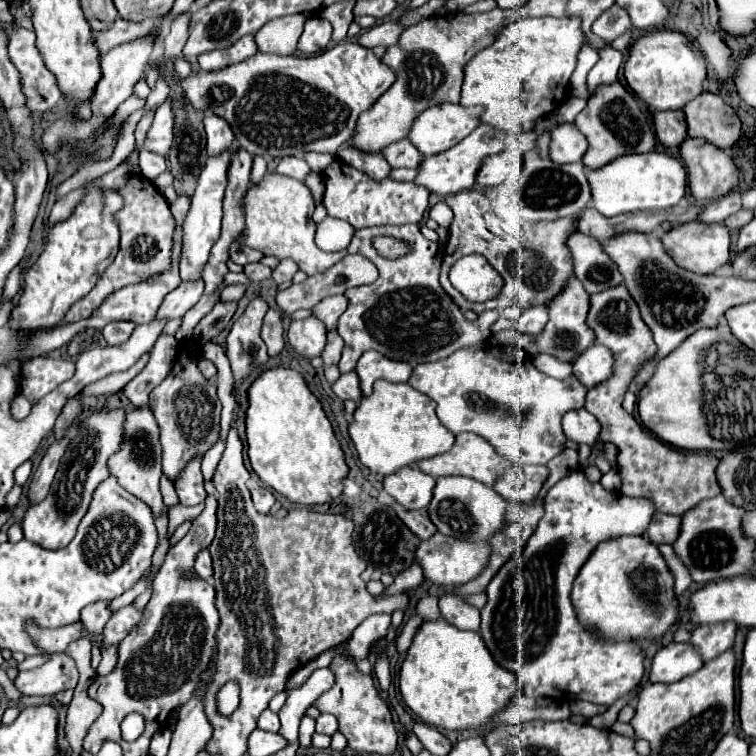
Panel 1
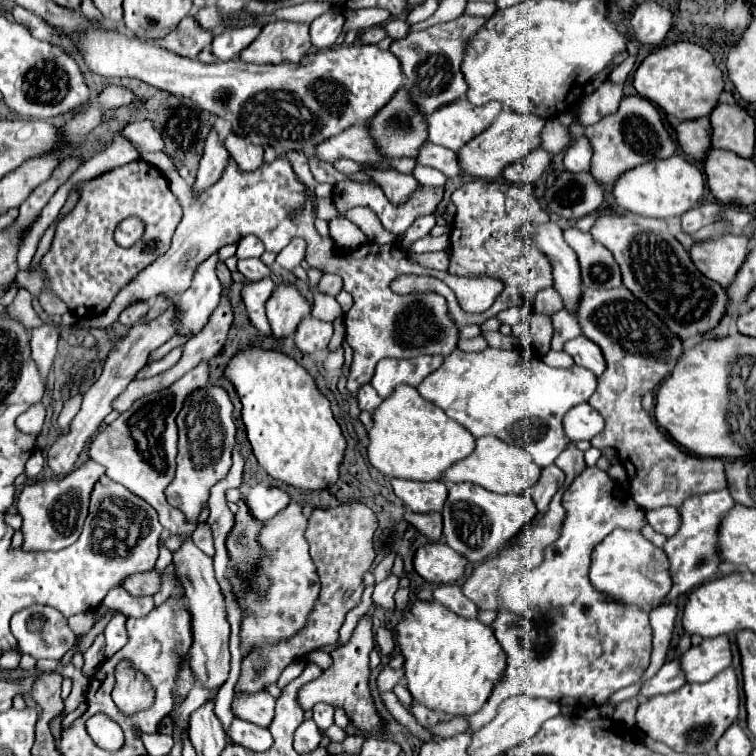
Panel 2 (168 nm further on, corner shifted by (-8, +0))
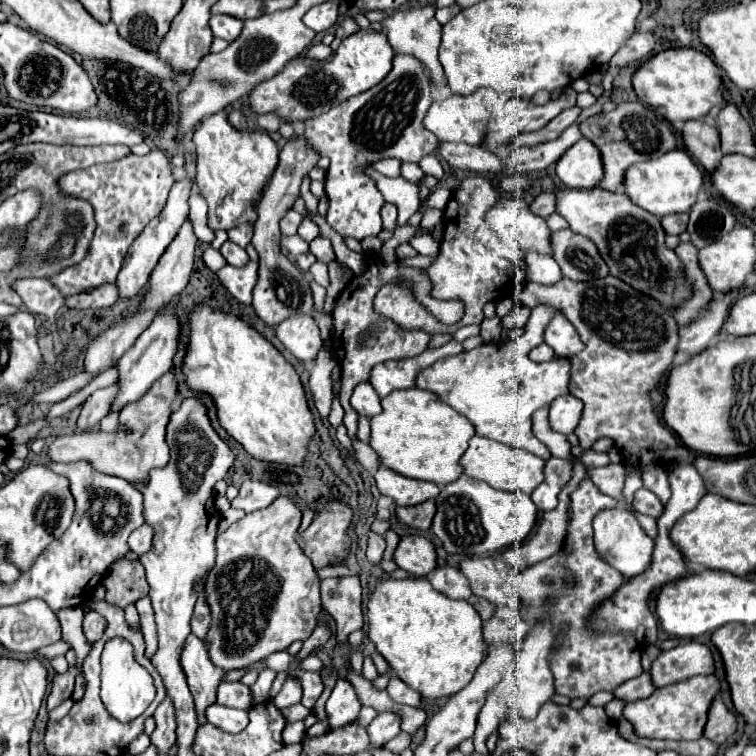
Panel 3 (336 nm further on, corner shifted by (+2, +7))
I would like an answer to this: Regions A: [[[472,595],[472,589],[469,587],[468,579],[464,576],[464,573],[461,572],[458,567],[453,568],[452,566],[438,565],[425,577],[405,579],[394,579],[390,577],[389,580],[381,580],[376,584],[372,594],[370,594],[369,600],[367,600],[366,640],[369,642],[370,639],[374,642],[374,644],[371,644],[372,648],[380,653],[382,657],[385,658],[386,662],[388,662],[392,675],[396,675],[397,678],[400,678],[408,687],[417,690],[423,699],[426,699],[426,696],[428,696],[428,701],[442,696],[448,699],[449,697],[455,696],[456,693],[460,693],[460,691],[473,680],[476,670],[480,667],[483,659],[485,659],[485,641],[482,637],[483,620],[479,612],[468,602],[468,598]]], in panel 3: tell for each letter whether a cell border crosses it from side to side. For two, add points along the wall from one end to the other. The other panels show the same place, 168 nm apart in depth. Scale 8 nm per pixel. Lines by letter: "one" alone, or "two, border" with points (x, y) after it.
A: two, border (425, 576), (436, 590), (452, 598), (462, 598), (467, 601)

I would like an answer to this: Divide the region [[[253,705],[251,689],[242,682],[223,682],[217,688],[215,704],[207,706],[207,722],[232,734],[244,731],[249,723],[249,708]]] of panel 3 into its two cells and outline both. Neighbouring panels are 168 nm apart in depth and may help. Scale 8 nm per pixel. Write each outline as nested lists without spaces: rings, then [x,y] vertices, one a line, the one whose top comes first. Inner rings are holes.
[[[223,682],[217,688],[216,703],[249,711],[253,705],[251,689],[242,682]]]
[[[218,703],[207,706],[204,714],[207,722],[220,728],[220,731],[232,734],[244,731],[249,723],[249,711],[221,706]]]

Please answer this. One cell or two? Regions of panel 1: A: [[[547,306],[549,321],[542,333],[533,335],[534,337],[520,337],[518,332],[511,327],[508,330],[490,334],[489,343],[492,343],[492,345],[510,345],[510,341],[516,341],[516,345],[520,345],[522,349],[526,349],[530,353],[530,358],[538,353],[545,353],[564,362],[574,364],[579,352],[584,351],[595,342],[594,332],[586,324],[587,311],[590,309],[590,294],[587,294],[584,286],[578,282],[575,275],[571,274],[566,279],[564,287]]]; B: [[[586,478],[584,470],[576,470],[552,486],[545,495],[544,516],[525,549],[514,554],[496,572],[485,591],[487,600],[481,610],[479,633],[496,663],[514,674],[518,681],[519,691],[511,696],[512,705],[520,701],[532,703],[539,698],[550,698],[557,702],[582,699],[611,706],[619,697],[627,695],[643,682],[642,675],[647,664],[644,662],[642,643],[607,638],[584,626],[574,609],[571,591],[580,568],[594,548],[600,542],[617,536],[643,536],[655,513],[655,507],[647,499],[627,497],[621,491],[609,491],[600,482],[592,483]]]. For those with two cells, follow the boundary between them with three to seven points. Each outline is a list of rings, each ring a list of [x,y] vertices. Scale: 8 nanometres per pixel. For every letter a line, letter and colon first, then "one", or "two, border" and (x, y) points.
A: one
B: one

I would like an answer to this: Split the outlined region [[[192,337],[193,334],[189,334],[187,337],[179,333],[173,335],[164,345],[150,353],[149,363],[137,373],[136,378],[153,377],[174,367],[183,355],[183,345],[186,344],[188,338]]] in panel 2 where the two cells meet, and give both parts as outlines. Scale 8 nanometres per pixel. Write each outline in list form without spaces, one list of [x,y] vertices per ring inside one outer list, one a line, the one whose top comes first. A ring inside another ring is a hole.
[[[176,333],[164,343],[164,345],[161,345],[161,347],[158,347],[155,351],[152,351],[149,356],[149,360],[151,362],[157,361],[158,359],[164,357],[164,355],[167,355],[171,349],[174,349],[174,347],[180,347],[186,344],[188,338],[192,338],[193,334],[187,335],[187,337],[183,334]]]
[[[183,346],[174,347],[174,349],[171,349],[167,355],[164,355],[164,357],[158,359],[157,361],[149,361],[147,366],[142,368],[141,371],[137,373],[136,378],[145,379],[153,377],[167,371],[167,369],[170,369],[171,367],[174,367],[174,365],[180,361],[183,351]]]

